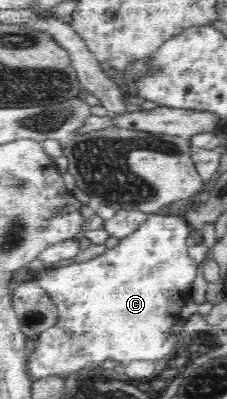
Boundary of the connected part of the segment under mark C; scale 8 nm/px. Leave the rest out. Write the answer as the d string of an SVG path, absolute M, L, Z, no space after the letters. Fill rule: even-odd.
M148 214L147 219L137 227L137 231L133 231L131 235L120 239L115 247L111 249L106 248L105 253L95 257L95 259L88 259L84 262L75 261L67 266L42 270L37 280L39 285L47 292L49 299L52 299L53 303L57 306L59 319L57 319L57 323L53 327L50 327L47 331L43 331L43 333L39 333L34 339L35 351L29 354L29 363L27 363L31 381L35 382L36 380L50 376L67 377L69 374L79 372L81 369L85 370L102 365L107 359L112 359L114 362L121 363L125 367L129 363L138 360L157 363L169 354L172 354L178 341L177 335L172 332L172 327L176 325L177 321L182 319L180 313L181 309L185 307L185 303L190 300L191 283L201 277L198 263L187 253L188 246L185 243L187 243L190 230L187 220L181 214Z

